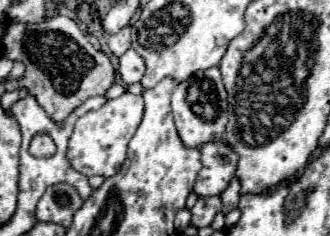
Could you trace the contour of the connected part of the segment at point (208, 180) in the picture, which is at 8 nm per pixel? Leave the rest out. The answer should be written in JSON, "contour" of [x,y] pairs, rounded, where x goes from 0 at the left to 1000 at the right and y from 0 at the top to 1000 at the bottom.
{"contour":[[[682,597],[621,606],[621,623],[609,623],[609,691],[615,716],[597,742],[585,809],[609,835],[670,826],[718,716],[718,648]]]}

